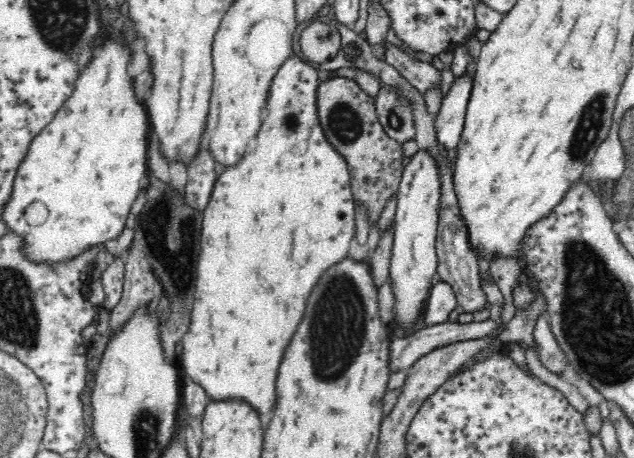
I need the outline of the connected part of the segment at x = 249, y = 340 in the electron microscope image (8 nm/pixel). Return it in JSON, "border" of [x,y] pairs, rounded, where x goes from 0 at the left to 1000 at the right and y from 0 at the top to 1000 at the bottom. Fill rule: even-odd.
{"border":[[[465,120],[454,124],[454,131],[448,135],[445,146],[438,153],[438,159],[434,162],[432,172],[429,175],[429,183],[426,183],[426,197],[423,197],[423,218],[420,218],[420,231],[415,236],[415,253],[412,262],[410,284],[407,284],[407,293],[404,293],[404,323],[401,328],[394,328],[394,332],[386,332],[385,341],[379,343],[379,354],[375,358],[368,358],[366,362],[356,360],[355,365],[347,369],[347,378],[344,389],[339,393],[338,410],[334,413],[331,426],[331,439],[325,450],[325,456],[320,461],[320,480],[317,493],[317,533],[315,533],[315,563],[312,563],[312,585],[308,590],[308,609],[309,629],[306,644],[306,668],[303,681],[303,707],[300,707],[300,721],[293,725],[293,734],[287,734],[287,760],[290,769],[285,771],[285,793],[287,793],[287,814],[297,821],[303,821],[303,830],[306,834],[312,834],[312,838],[319,838],[319,847],[325,847],[325,856],[331,860],[333,871],[353,871],[363,869],[366,865],[382,865],[382,871],[388,876],[394,876],[394,882],[401,884],[404,893],[407,893],[407,902],[416,904],[429,882],[432,882],[432,830],[435,830],[435,812],[438,812],[438,795],[442,795],[442,786],[445,786],[445,760],[451,760],[451,751],[454,751],[454,742],[457,742],[457,734],[464,729],[464,716],[470,712],[470,699],[476,694],[476,672],[479,672],[479,664],[483,664],[483,646],[489,642],[489,633],[495,629],[495,620],[502,616],[502,603],[508,603],[508,594],[521,581],[521,576],[527,576],[527,568],[541,566],[549,550],[552,537],[552,524],[558,517],[560,511],[560,432],[557,430],[557,419],[554,417],[554,397],[552,397],[552,369],[549,367],[549,356],[539,334],[533,334],[533,325],[527,323],[527,317],[516,306],[513,297],[513,282],[508,279],[505,271],[505,258],[502,258],[502,197],[506,188],[503,155],[486,142],[486,138],[475,129],[473,124],[467,124]],[[483,323],[483,341],[470,341],[476,328]]]}

